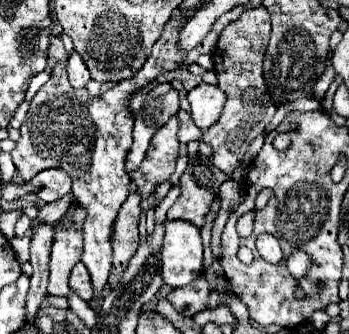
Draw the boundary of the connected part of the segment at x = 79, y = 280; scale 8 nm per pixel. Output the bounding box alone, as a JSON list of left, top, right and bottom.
[69,264,93,302]

